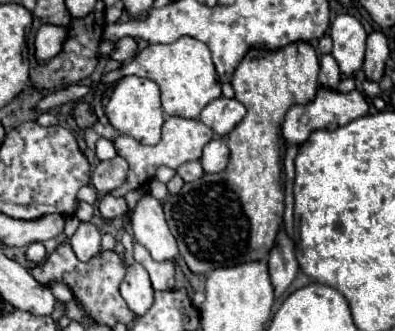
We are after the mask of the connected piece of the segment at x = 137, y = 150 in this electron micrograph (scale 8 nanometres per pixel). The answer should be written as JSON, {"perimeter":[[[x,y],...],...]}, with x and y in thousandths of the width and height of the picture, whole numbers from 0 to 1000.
{"perimeter":[[[430,350],[415,369],[415,381],[410,381],[410,423],[400,435],[390,435],[390,441],[365,441],[365,435],[354,435],[349,423],[339,423],[329,411],[299,411],[289,423],[294,459],[299,459],[299,471],[309,471],[329,495],[329,514],[324,514],[324,532],[319,532],[314,556],[304,568],[294,568],[284,586],[289,592],[314,592],[319,580],[354,568],[359,556],[370,556],[370,544],[390,538],[390,520],[400,514],[400,502],[425,502],[425,508],[451,514],[461,495],[471,495],[481,483],[506,483],[511,447],[537,417],[542,417],[537,387],[527,387],[506,363],[476,363],[476,356],[456,356],[456,350]]]}

